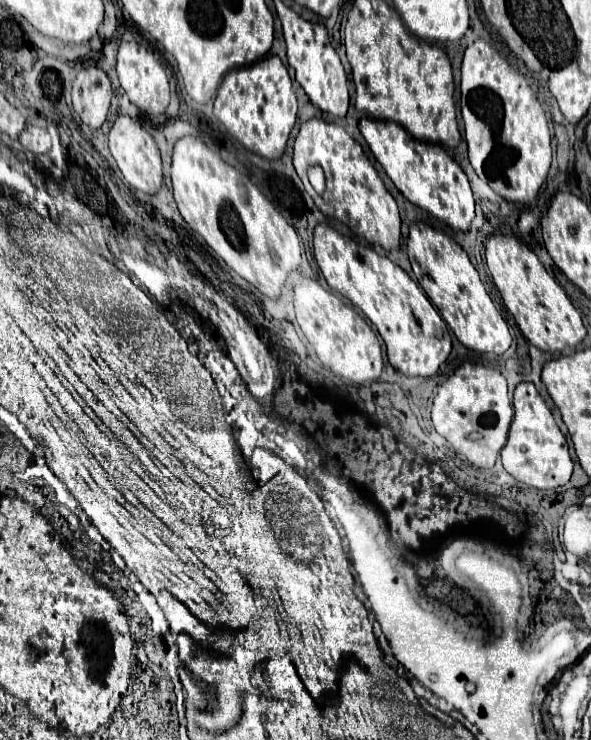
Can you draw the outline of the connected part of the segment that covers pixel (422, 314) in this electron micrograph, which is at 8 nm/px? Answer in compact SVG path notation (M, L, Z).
M317 225L313 253L329 287L347 297L375 325L385 341L389 363L407 377L431 377L451 353L451 337L423 289L393 261L355 243L329 225Z

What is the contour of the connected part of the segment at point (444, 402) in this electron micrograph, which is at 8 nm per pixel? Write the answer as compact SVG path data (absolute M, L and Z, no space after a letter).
M481 363L462 364L439 387L433 399L433 425L437 433L443 435L459 455L481 469L491 469L495 465L499 451L507 443L511 417L513 403L507 393L505 377L499 369Z

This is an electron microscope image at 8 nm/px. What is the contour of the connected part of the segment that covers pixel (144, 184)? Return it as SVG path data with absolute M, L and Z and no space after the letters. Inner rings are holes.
M127 115L117 117L111 131L109 131L109 151L111 151L119 171L123 173L125 181L131 187L135 187L135 189L139 189L139 191L143 191L147 195L155 195L161 189L161 183L163 183L161 155L159 155L155 139L141 127L141 123L133 121Z

